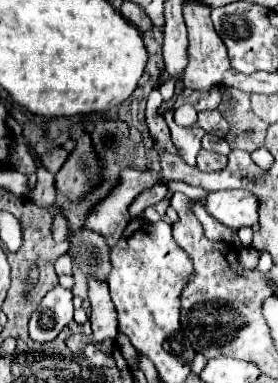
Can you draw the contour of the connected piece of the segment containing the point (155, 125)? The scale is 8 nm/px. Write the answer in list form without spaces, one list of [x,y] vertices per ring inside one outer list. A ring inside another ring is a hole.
[[[151,91],[149,101],[147,101],[147,127],[149,127],[149,133],[151,133],[153,141],[157,141],[161,147],[165,147],[165,151],[177,153],[177,147],[171,141],[171,131],[169,131],[165,119],[159,115],[161,101],[163,101],[161,93],[159,91]]]

